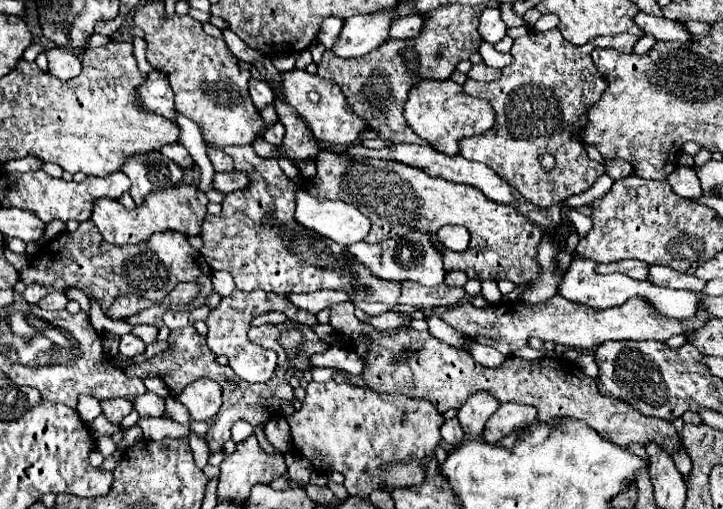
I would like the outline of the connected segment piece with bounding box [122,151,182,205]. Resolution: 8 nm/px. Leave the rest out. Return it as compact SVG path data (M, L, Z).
M158 151L148 153L148 155L136 155L134 159L128 159L122 171L132 181L130 195L136 201L136 205L144 203L148 193L174 187L182 179L180 167Z

